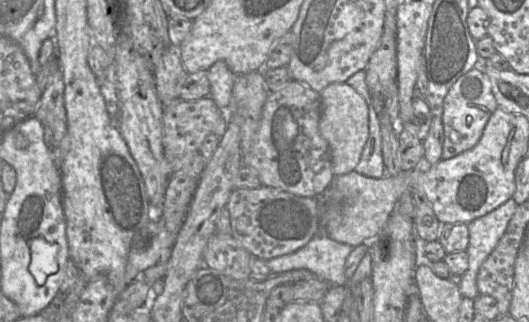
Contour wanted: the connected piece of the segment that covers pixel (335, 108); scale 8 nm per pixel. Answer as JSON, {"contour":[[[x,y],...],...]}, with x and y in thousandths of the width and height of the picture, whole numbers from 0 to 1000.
{"contour":[[[626,258],[605,289],[609,339],[603,407],[622,450],[633,547],[671,528],[698,416],[696,329],[686,301],[656,258]]]}

